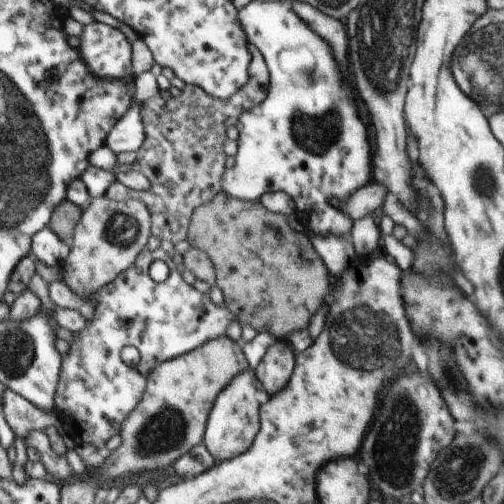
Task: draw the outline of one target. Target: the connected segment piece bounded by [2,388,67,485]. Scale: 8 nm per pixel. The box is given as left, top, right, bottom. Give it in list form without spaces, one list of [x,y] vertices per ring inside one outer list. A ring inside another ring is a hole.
[[[5,388],[2,395],[3,415],[8,426],[14,431],[14,446],[17,459],[13,467],[13,479],[23,485],[28,476],[25,473],[27,461],[27,444],[25,439],[32,431],[42,431],[48,426],[67,427],[58,412],[53,408],[46,412],[39,409],[33,402],[16,394],[13,390]]]

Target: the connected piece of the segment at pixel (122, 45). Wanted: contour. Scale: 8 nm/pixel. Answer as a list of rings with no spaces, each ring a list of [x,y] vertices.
[[[94,21],[73,44],[92,76],[134,82],[131,44],[120,29]]]

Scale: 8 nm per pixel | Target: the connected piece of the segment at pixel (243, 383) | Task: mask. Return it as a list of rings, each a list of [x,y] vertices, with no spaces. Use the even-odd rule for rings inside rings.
[[[248,368],[237,374],[214,401],[207,420],[203,443],[216,463],[233,459],[252,446],[259,431],[260,402],[256,398],[258,394],[256,391],[253,371]]]

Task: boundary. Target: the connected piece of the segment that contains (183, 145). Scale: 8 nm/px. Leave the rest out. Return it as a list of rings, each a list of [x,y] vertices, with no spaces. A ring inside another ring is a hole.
[[[254,50],[251,55],[253,57],[247,70],[248,82],[229,99],[210,96],[199,86],[187,84],[183,89],[184,102],[166,93],[156,93],[139,108],[137,121],[143,125],[145,137],[137,150],[133,170],[142,172],[148,178],[150,189],[135,191],[116,180],[107,188],[105,196],[115,201],[142,201],[151,214],[151,234],[160,240],[170,240],[174,245],[187,240],[187,230],[196,207],[210,202],[223,190],[223,176],[227,169],[224,165],[227,156],[223,145],[227,139],[226,130],[229,126],[237,126],[239,116],[262,104],[269,93],[269,70],[262,53]],[[198,104],[200,122],[198,116],[194,120],[186,116],[190,114],[190,110],[198,112]],[[188,130],[202,130],[202,136]],[[194,142],[202,144],[198,148],[192,148]]]

